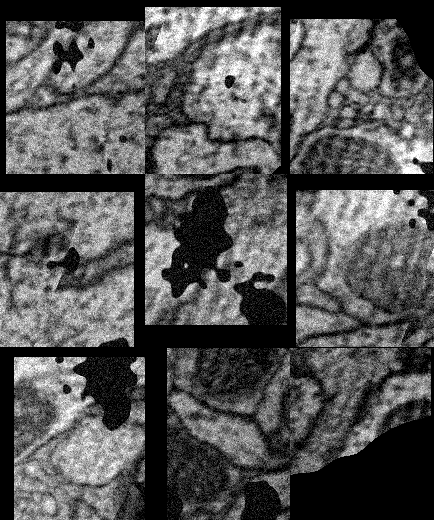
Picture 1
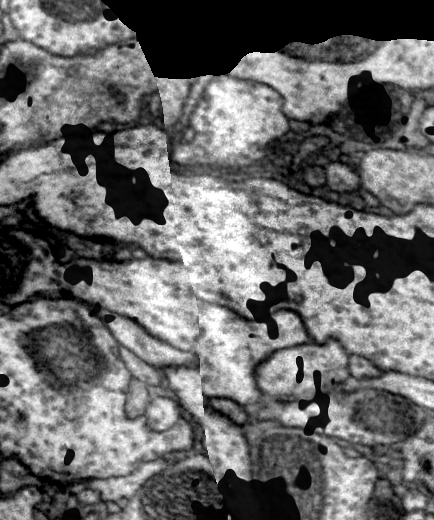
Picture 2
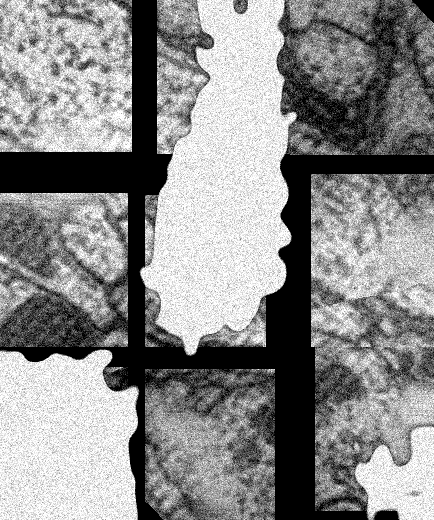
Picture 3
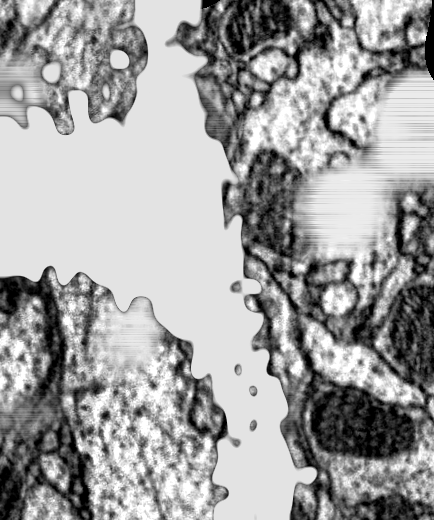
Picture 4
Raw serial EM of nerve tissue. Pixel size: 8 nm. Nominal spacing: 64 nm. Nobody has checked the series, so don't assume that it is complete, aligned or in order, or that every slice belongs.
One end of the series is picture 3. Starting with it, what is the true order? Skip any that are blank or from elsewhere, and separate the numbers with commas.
3, 2, 4, 1

